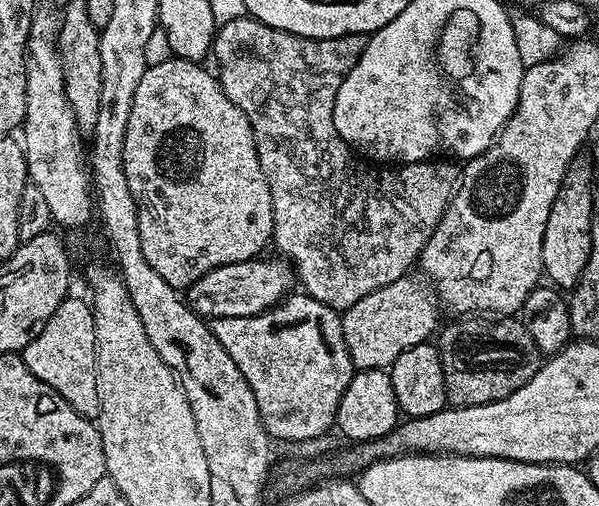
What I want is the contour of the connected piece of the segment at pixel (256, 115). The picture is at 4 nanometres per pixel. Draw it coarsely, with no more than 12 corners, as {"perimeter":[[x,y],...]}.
{"perimeter":[[364,34],[213,36],[272,245],[338,312],[406,277],[459,181],[335,132]]}

